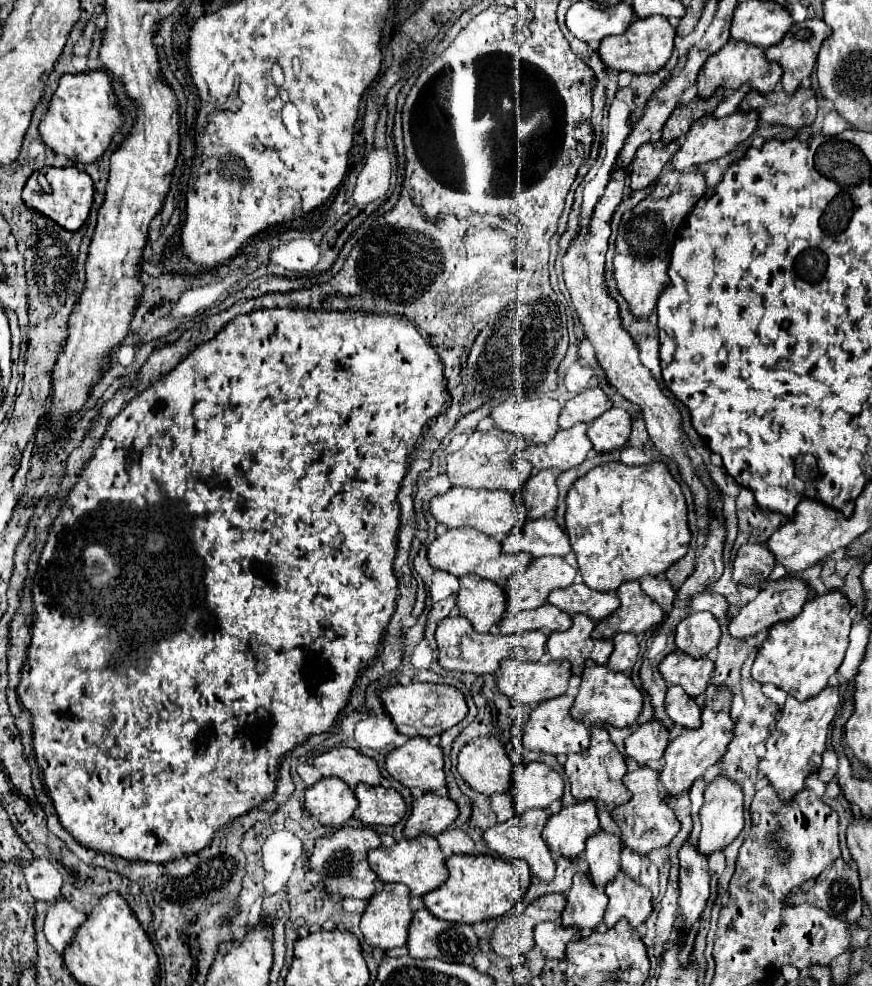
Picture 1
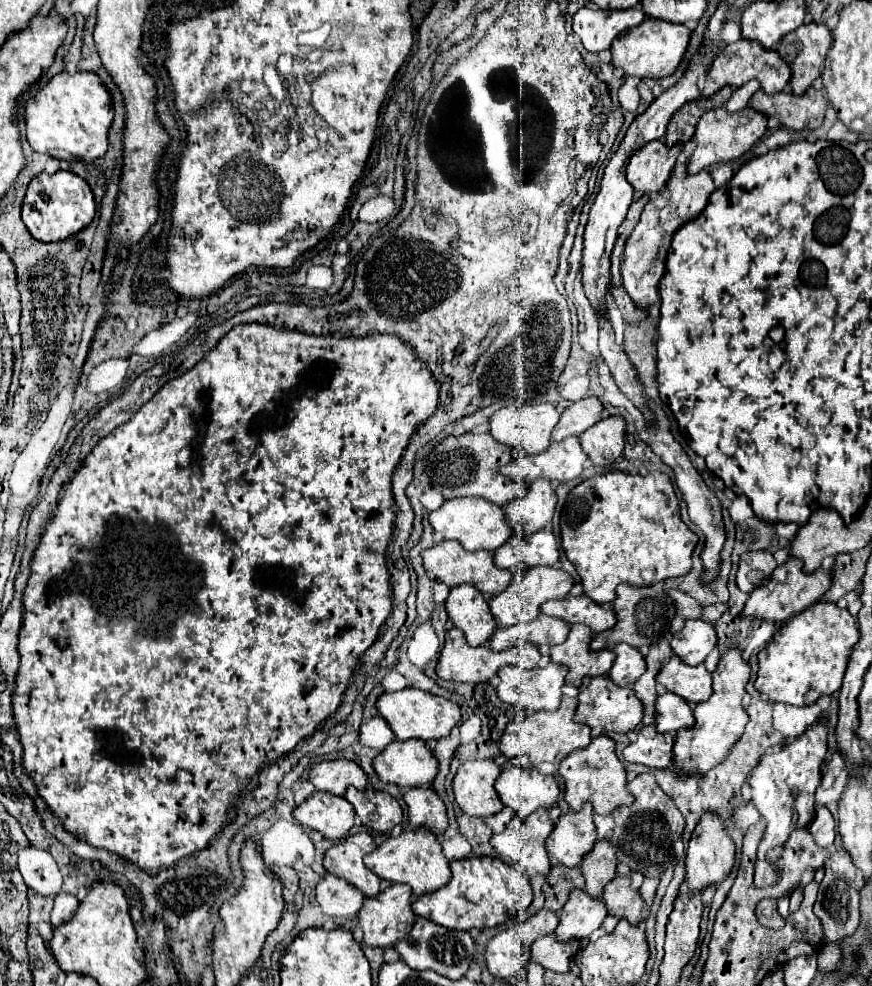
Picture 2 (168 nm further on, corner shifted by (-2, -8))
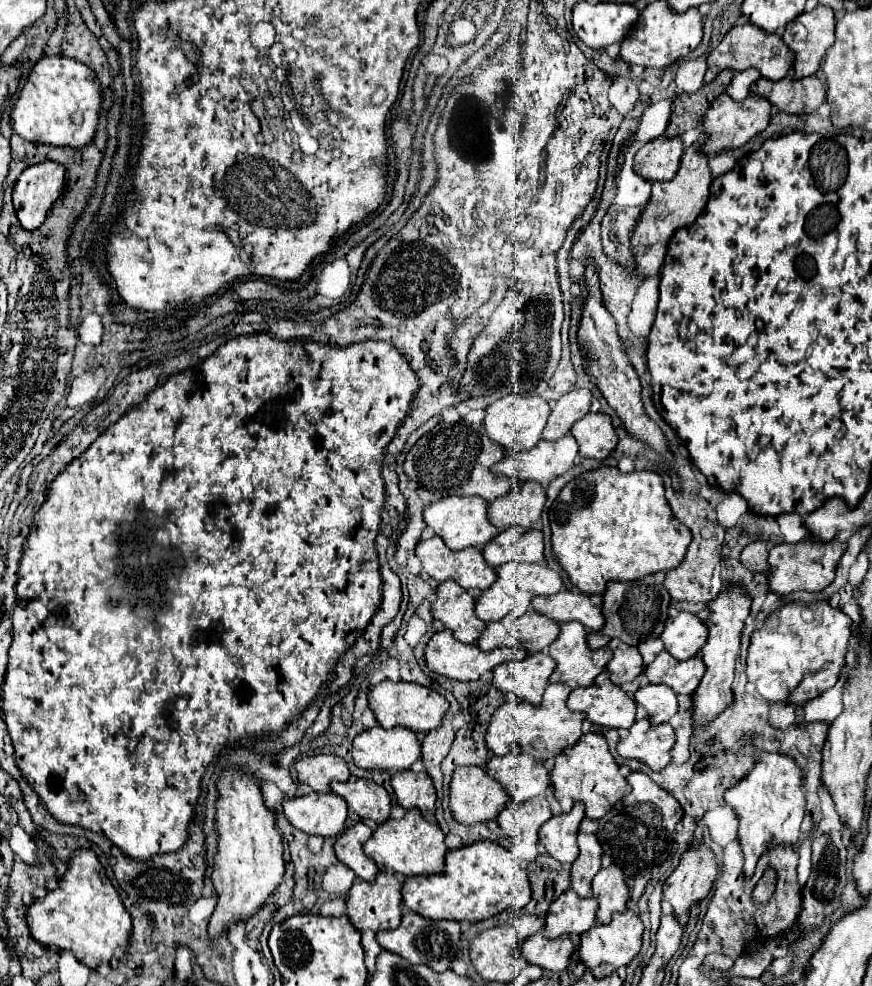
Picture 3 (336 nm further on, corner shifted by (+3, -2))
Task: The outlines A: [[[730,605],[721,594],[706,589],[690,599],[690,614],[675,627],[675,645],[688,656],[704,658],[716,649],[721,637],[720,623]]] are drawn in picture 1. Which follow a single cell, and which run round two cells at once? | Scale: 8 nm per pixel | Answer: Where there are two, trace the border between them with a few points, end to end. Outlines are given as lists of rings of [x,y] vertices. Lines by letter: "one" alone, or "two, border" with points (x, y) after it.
A: two, border (690, 613), (701, 610), (709, 611), (720, 622)

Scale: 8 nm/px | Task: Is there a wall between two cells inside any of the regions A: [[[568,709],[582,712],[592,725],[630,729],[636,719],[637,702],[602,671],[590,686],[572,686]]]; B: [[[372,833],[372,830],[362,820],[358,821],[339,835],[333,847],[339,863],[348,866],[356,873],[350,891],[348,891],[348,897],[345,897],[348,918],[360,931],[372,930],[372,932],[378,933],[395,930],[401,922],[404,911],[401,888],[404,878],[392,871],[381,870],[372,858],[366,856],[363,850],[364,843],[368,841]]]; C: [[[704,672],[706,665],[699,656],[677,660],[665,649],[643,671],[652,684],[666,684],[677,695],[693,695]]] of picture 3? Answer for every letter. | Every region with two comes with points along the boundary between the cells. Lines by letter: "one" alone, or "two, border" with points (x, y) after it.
A: one
B: two, border (381, 870), (370, 881), (356, 877)
C: one

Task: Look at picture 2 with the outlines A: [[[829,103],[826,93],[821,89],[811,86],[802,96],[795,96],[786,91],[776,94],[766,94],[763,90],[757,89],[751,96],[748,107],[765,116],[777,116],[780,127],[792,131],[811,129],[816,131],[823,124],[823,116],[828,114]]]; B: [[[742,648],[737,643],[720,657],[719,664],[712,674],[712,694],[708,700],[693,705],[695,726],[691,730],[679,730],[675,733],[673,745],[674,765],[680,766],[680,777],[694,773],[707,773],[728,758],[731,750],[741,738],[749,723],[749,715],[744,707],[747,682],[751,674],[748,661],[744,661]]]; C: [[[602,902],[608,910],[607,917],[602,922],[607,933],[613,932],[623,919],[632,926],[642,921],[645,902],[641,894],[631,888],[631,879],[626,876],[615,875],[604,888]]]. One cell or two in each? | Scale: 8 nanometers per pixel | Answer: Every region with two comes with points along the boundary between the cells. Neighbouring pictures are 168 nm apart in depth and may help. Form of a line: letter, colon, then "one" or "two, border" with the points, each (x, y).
A: one
B: one
C: one

